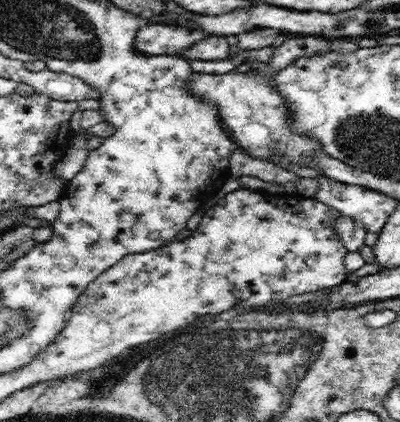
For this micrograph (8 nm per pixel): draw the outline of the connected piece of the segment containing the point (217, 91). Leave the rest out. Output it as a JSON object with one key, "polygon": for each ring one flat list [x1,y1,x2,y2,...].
{"polygon":[[303,35,301,38,287,38,284,43,274,48,271,60,264,64,263,69,251,68,250,71,243,73,235,69,225,74,205,74,192,71,189,80,185,84,181,84,181,89,191,99,195,99,199,103,215,106,220,122,235,142,236,148,245,151,249,157,265,163,277,164,275,167,283,166,281,169,285,170,289,170,289,166,318,168,322,158,329,156,325,152,323,143,317,137,311,137,310,134,299,132,294,127,294,120,292,120,293,111,291,110,290,102,279,92,274,82,276,81,276,76,282,70,287,69,290,64,296,63,299,59,323,56,330,53,332,51,331,43,331,39,311,35]]}

